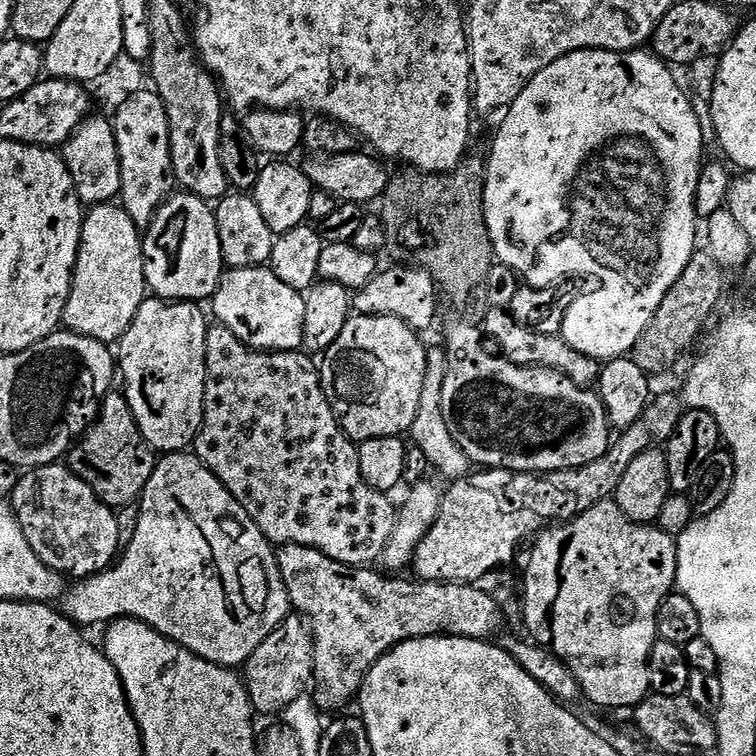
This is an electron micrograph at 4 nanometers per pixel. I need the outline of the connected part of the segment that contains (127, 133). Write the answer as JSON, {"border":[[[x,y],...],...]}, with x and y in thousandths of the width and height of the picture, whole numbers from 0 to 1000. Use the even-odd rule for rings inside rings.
{"border":[[[205,118],[183,119],[165,131],[163,153],[151,168],[152,185],[157,198],[159,270],[164,280],[172,283],[183,304],[193,304],[205,286],[205,274],[225,253],[228,245],[228,206],[217,196],[217,179],[222,175],[222,156],[217,132]],[[201,269],[200,272],[193,270]]]}

